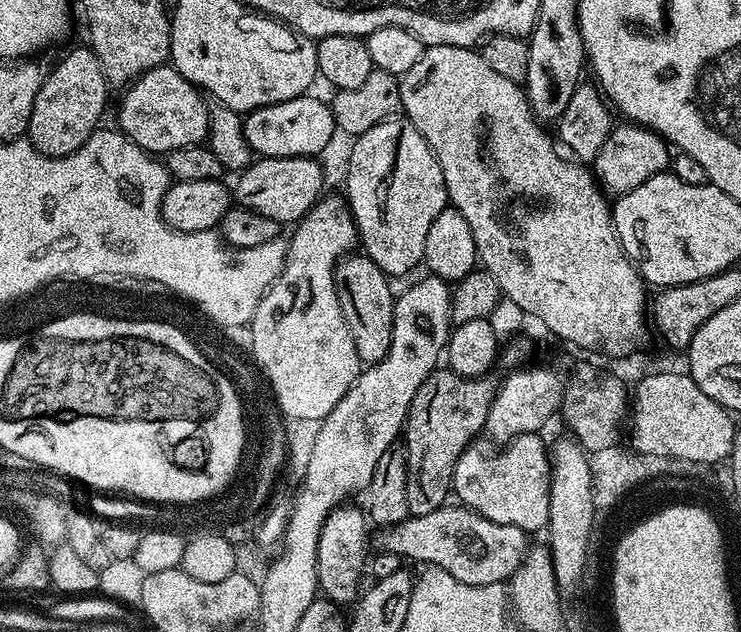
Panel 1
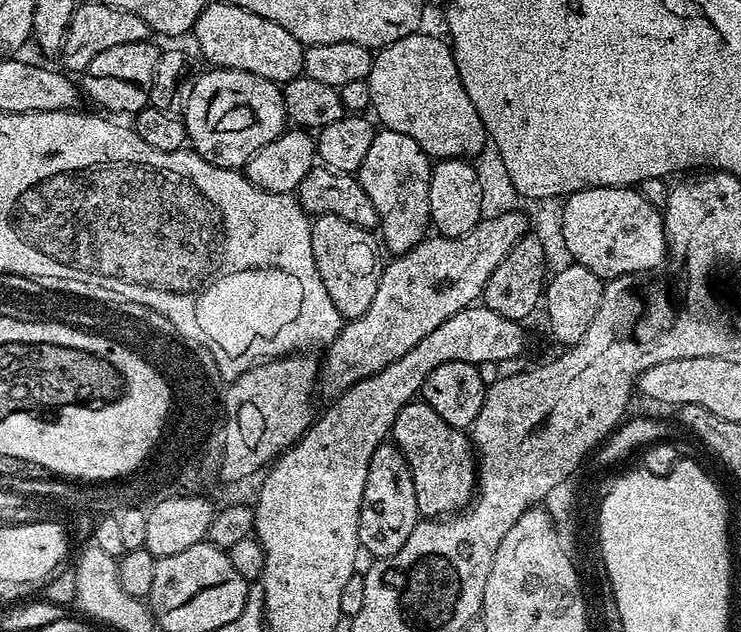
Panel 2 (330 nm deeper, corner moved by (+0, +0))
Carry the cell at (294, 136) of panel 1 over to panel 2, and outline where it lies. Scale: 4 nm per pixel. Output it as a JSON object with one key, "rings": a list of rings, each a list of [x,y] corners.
{"rings":[[[215,66],[207,69],[192,81],[192,89],[187,100],[183,101],[182,119],[188,131],[188,144],[191,151],[197,152],[206,162],[219,168],[243,169],[251,156],[266,142],[274,142],[286,128],[284,115],[284,94],[281,85],[270,82],[266,78],[258,78],[258,74],[250,74],[242,70],[230,70]]]}

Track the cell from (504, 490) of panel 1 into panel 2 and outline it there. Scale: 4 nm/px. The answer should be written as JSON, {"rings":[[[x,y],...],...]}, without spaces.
{"rings":[[[413,402],[402,406],[390,436],[408,460],[421,517],[443,518],[472,503],[478,483],[478,468],[474,463],[474,445],[461,429],[438,418],[428,404]]]}

